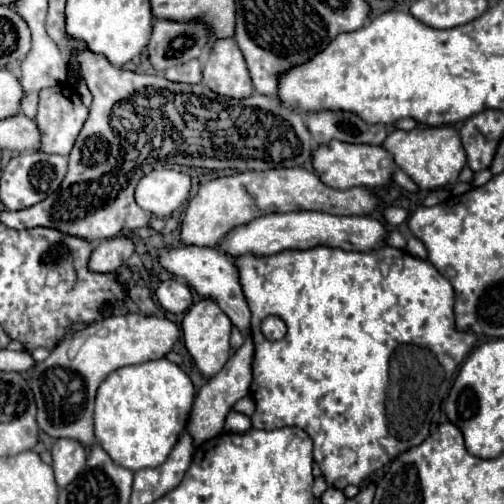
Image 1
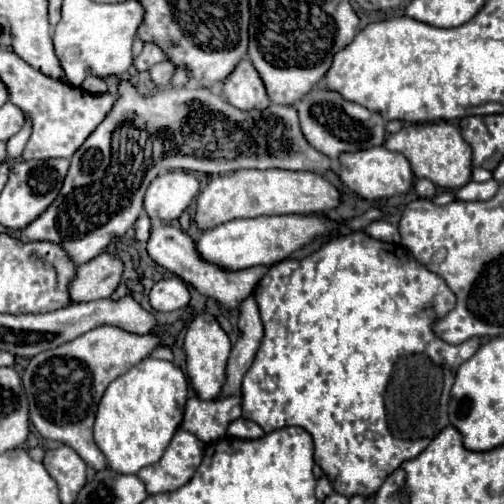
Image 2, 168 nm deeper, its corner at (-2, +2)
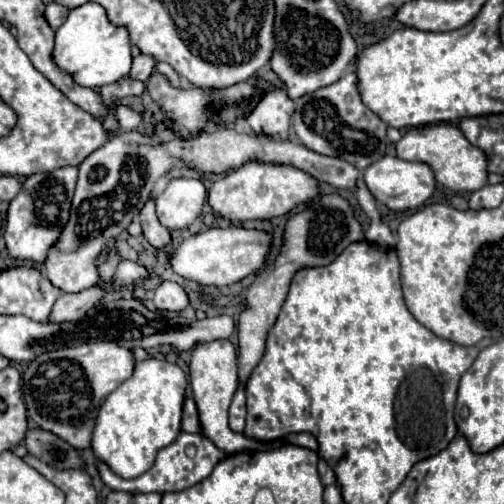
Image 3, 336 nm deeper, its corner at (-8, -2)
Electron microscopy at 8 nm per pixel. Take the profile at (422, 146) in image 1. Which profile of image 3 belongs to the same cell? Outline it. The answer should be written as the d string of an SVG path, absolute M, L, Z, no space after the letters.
M432 124L410 128L402 140L396 144L396 154L408 162L424 162L434 170L436 182L454 192L474 192L488 184L488 162L480 148L472 146L458 126L452 124Z

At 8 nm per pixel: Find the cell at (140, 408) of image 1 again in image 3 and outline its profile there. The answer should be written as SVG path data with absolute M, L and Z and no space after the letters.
M156 358L136 362L132 376L100 406L92 432L92 452L122 478L144 474L154 464L158 450L172 444L180 434L184 392L186 376L180 366Z

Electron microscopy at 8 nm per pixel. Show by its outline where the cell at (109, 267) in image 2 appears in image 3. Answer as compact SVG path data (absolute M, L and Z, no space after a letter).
M102 286L88 288L78 294L60 294L56 300L48 322L50 324L62 324L62 322L76 322L80 320L96 302L100 302L104 296Z

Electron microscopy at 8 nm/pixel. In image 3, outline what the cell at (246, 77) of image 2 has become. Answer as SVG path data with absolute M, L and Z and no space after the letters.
M270 90L256 110L246 118L252 130L260 136L268 136L274 140L290 138L290 118L294 114L294 102L284 90Z

